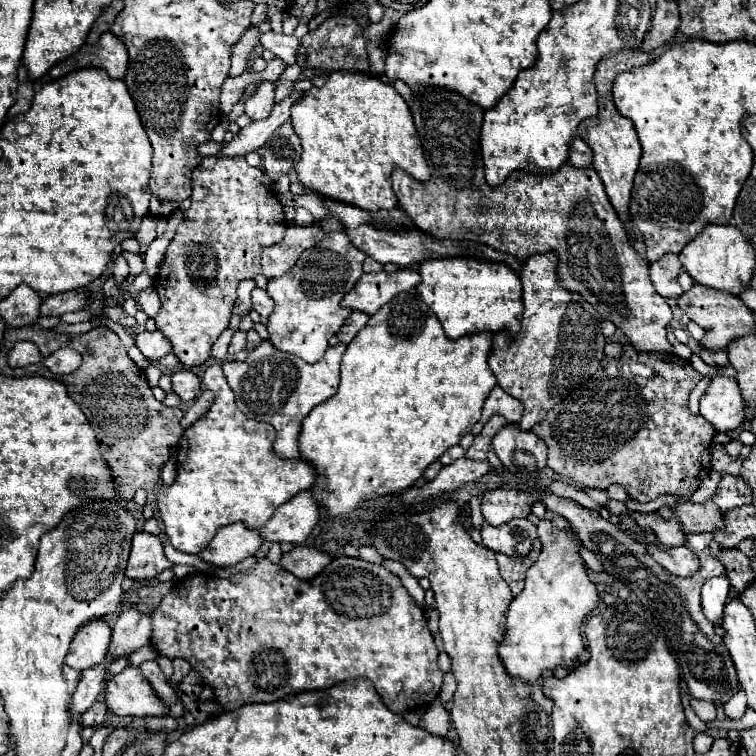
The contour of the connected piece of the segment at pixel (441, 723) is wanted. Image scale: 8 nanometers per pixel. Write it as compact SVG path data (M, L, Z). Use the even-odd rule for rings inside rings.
M434 701L428 711L420 719L420 727L434 733L434 735L446 735L450 729L450 715L442 701Z

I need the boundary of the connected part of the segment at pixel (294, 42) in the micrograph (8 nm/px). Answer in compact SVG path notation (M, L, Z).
M268 31L268 33L264 33L260 37L260 45L264 49L270 49L286 65L293 65L297 61L297 53L301 46L301 41L293 35L284 35L284 33L277 34L274 31Z

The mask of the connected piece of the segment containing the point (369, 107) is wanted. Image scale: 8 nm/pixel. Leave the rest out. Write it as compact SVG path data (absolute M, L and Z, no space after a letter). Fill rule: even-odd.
M332 71L322 87L312 87L292 107L292 125L302 141L302 157L296 165L298 179L306 191L312 191L322 199L348 203L364 211L394 209L396 195L392 193L390 185L390 175L394 169L404 169L410 173L410 177L422 183L430 179L430 169L422 153L422 143L418 139L412 113L398 91L382 79L366 73Z

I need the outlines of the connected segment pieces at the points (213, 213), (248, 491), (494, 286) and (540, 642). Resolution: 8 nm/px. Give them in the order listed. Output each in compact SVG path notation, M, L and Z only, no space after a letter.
M210 155L210 157L204 157L200 161L200 165L192 171L192 205L190 209L184 213L184 221L178 225L178 231L176 231L176 237L174 241L168 245L166 249L166 255L164 255L164 261L162 261L162 267L160 267L160 273L154 277L154 289L156 293L160 295L160 301L162 301L162 307L160 311L156 313L154 321L156 321L156 327L170 339L172 343L172 353L178 357L178 361L186 367L186 369L192 369L192 367L198 367L202 363L206 363L212 355L210 355L210 349L214 345L214 341L220 337L220 333L224 329L228 329L230 325L230 317L232 317L232 307L236 303L236 287L242 279L254 279L258 273L260 273L260 253L264 247L268 245L274 245L274 243L280 243L282 237L284 237L284 229L286 229L286 223L284 223L284 213L282 213L282 205L280 201L276 199L276 195L272 191L268 191L264 185L262 185L262 169L258 167L250 167L246 163L244 157L216 157L216 155Z
M208 365L204 373L204 385L214 393L214 405L210 411L198 419L192 427L188 427L178 443L178 455L176 455L176 479L172 485L162 485L158 491L158 511L164 521L164 531L174 545L174 549L182 553L200 553L204 549L218 527L232 525L232 523L244 523L248 529L260 529L272 513L284 505L288 499L292 499L296 493L306 491L314 483L314 471L312 465L306 465L304 459L282 459L276 457L272 451L274 445L274 429L272 425L264 425L252 419L246 419L240 409L234 403L234 393L228 389L228 383L224 381L222 367Z
M436 259L436 261L424 261L420 265L420 277L422 281L418 283L416 291L418 295L426 301L426 305L436 313L438 321L444 327L444 333L450 339L458 339L470 333L498 333L498 331L508 331L512 337L520 333L520 321L522 321L522 285L520 277L508 269L506 265L498 263L484 263L476 259Z
M544 519L538 525L542 543L538 561L526 573L526 587L516 595L506 613L506 639L498 653L512 677L538 681L554 667L572 667L584 653L582 623L598 607L596 585L588 579L584 559L580 557L580 539L574 529L558 529Z

